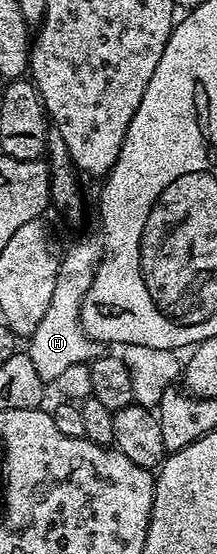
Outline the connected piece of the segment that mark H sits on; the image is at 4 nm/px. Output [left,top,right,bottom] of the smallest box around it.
[27,242,103,384]

